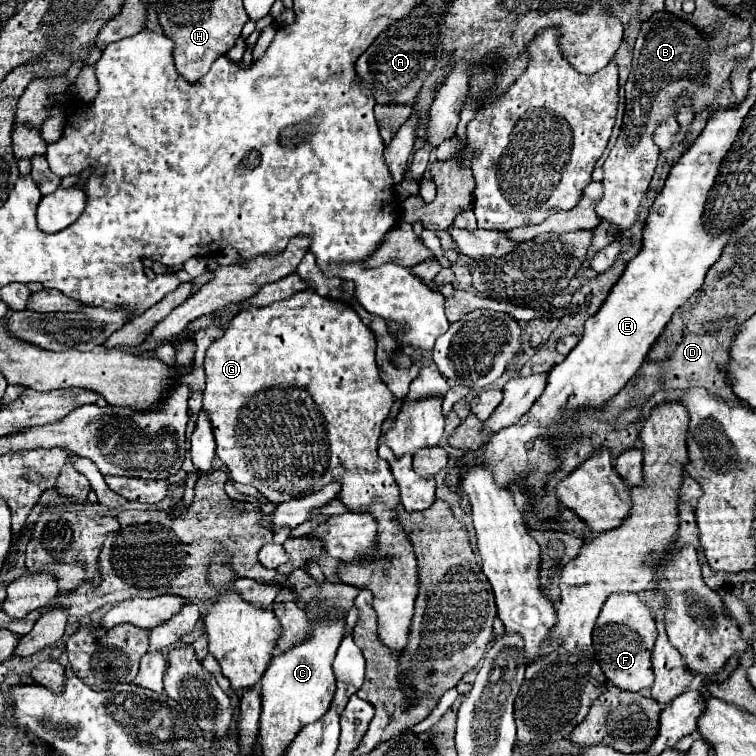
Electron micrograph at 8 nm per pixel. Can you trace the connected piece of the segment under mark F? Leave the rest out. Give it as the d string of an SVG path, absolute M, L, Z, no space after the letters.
M615 593L611 595L597 619L593 631L593 649L597 663L605 677L619 689L627 691L641 691L653 685L653 671L651 671L651 647L655 643L655 619L649 607L639 599L635 593Z

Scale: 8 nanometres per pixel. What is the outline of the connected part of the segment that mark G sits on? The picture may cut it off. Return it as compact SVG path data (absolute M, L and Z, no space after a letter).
M313 289L299 291L267 307L247 307L237 313L225 335L207 349L207 383L201 409L213 427L217 457L227 465L233 481L253 485L267 501L283 503L287 499L301 499L339 479L339 499L351 511L375 511L379 519L379 563L341 565L339 577L347 585L373 591L373 607L379 617L379 639L393 651L401 651L407 643L417 597L417 575L411 543L407 543L403 531L395 527L399 489L389 463L377 455L381 427L391 413L395 397L379 377L375 345L373 331L359 319L349 303L321 297Z

